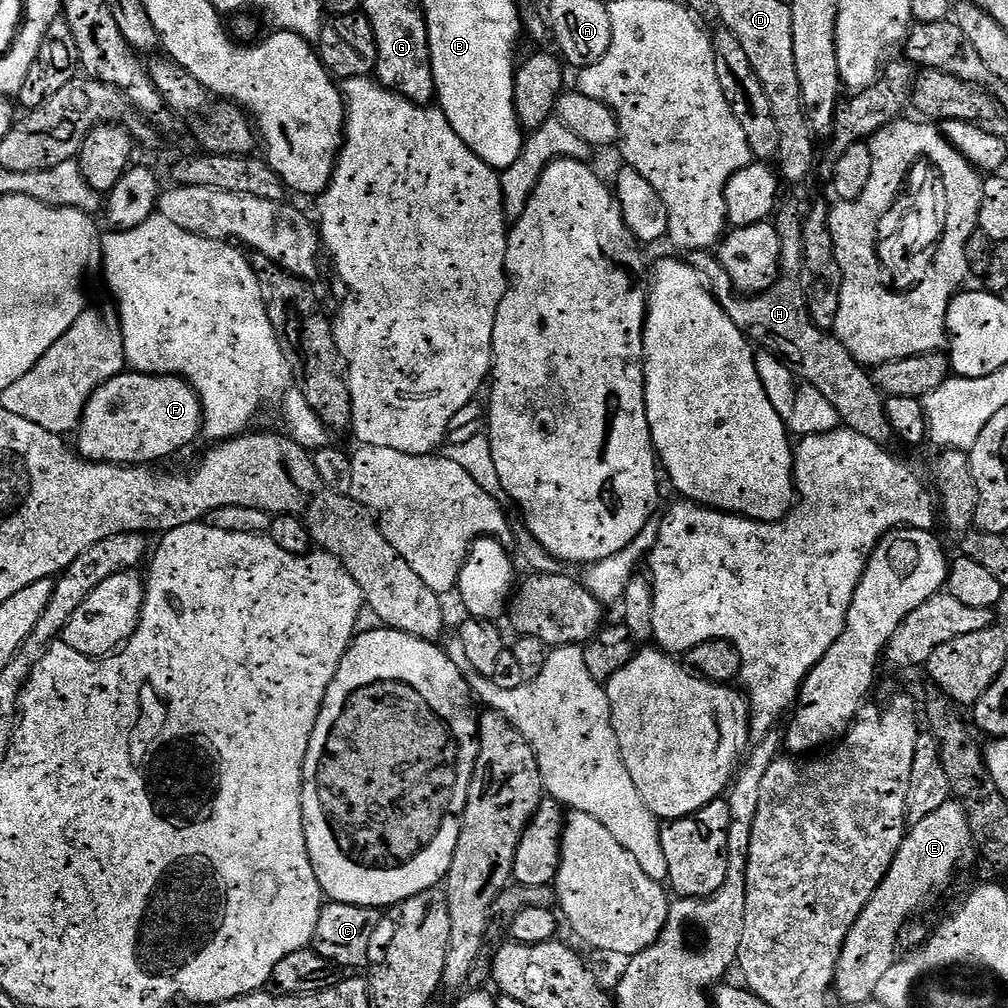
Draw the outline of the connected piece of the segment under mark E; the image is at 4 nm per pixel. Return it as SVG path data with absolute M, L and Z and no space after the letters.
M955 798L938 806L938 810L934 810L934 814L926 814L926 818L922 818L922 822L909 827L904 834L902 846L898 846L898 854L894 856L894 862L890 866L886 878L882 878L882 882L878 886L878 890L874 890L870 902L866 902L862 914L858 914L858 918L854 922L846 942L840 947L840 961L836 967L836 983L834 985L835 995L840 995L846 1003L856 1004L856 1006L863 1006L867 1000L875 997L879 980L890 971L890 966L896 964L898 959L896 951L900 948L900 935L903 934L908 919L923 906L924 899L931 892L940 892L951 882L956 867L967 858L972 844L974 848L974 835L968 821L968 812L964 809L963 804Z

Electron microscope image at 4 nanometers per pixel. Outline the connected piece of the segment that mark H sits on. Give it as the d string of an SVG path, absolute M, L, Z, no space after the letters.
M794 202L784 203L777 209L772 223L778 231L781 243L779 254L779 278L774 286L764 292L743 294L737 291L730 276L722 267L719 257L711 251L692 252L686 262L691 265L707 284L709 291L719 301L730 320L744 335L761 349L781 357L794 371L797 379L822 392L840 415L840 423L851 432L862 434L876 444L887 445L893 439L890 418L886 418L885 397L876 387L875 379L865 365L858 363L842 346L842 342L825 329L818 327L810 318L805 292L802 290L802 238L803 215Z

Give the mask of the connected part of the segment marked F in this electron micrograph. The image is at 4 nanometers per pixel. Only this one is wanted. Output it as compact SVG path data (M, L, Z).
M125 370L94 390L84 407L74 444L79 455L97 464L152 466L155 460L190 447L196 435L201 435L203 422L200 395L187 380Z

